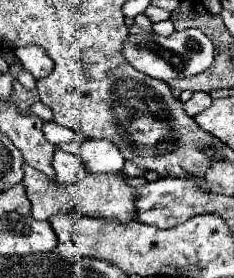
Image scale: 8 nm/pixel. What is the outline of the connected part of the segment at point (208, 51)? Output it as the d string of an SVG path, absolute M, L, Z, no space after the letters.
M188 28L182 32L174 32L168 38L158 36L154 32L132 32L124 44L124 56L126 60L140 70L146 76L158 78L158 80L174 80L174 78L188 78L196 76L210 68L214 60L214 46L210 38L196 28Z

